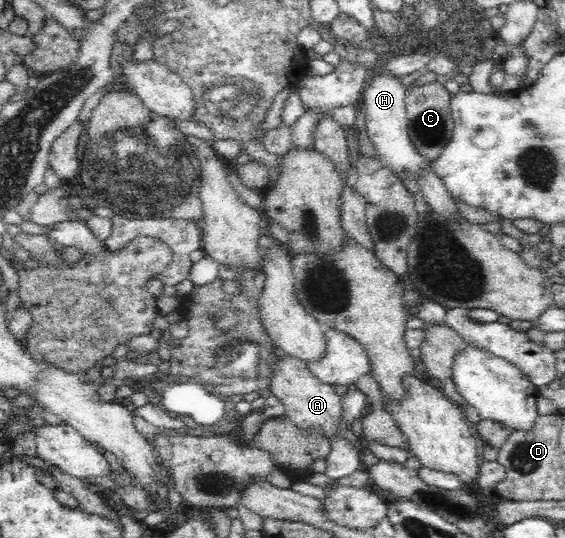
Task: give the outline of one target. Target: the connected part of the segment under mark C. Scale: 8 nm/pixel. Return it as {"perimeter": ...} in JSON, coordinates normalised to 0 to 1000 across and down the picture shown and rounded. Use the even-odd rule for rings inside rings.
{"perimeter":[[[779,152],[720,165],[717,195],[720,204],[720,245],[736,279],[758,297],[766,299],[793,268],[804,242],[804,221],[796,190],[800,173],[795,173]]]}

